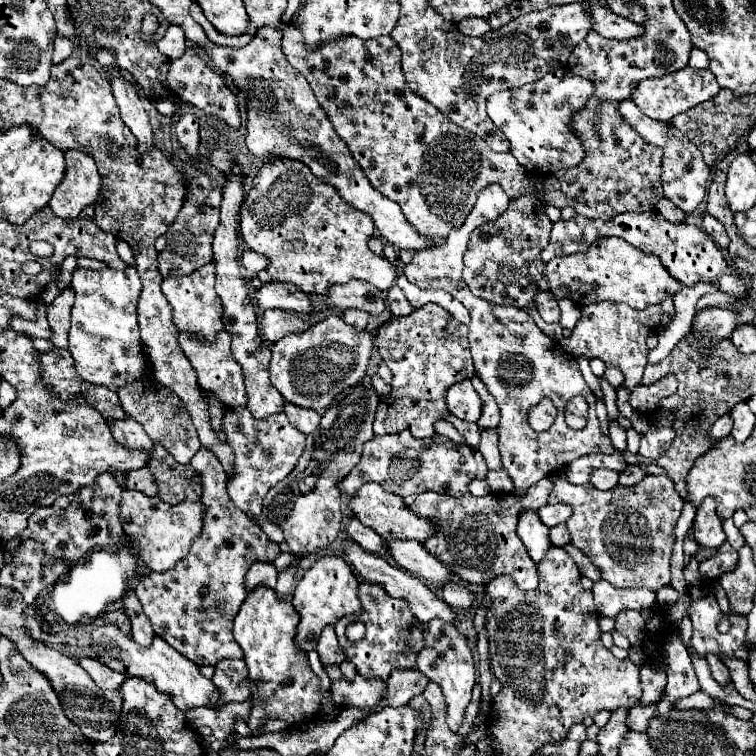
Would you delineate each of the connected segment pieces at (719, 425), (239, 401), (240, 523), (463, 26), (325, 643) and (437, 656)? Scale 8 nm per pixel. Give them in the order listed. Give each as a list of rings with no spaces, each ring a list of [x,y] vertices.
[[[723,415],[719,421],[713,423],[713,427],[711,427],[711,439],[715,441],[715,445],[717,445],[723,437],[727,437],[727,435],[731,433],[731,425],[733,425],[733,421],[731,421],[729,415]]]
[[[219,331],[215,335],[215,341],[201,341],[197,339],[193,333],[179,333],[177,335],[179,347],[183,349],[183,353],[187,355],[187,359],[191,361],[193,369],[197,371],[197,381],[199,387],[205,393],[211,393],[213,397],[217,397],[219,401],[223,401],[223,405],[227,407],[239,407],[247,403],[247,393],[245,393],[245,383],[243,383],[243,371],[237,365],[237,361],[231,355],[231,335],[225,331]]]
[[[199,449],[191,459],[191,467],[201,475],[203,483],[199,499],[205,507],[201,535],[193,541],[183,561],[165,573],[141,577],[135,591],[161,639],[197,665],[215,665],[221,659],[243,659],[233,639],[233,619],[247,597],[245,573],[255,561],[273,563],[281,549],[255,521],[231,505],[227,497],[227,475],[217,457],[211,457],[207,449]]]
[[[463,19],[457,27],[461,33],[473,35],[473,37],[479,37],[479,35],[485,35],[491,31],[491,25],[485,19]]]
[[[327,625],[323,629],[323,633],[319,637],[319,643],[317,643],[317,653],[319,653],[319,659],[321,659],[323,665],[341,665],[347,659],[347,655],[339,647],[333,625]]]
[[[433,619],[427,625],[429,625],[429,629],[425,633],[425,647],[417,657],[417,669],[429,681],[433,681],[441,687],[445,703],[447,703],[447,725],[457,731],[463,721],[463,713],[471,701],[471,689],[477,681],[473,653],[467,645],[467,639],[457,631],[455,625],[445,623],[441,619]]]

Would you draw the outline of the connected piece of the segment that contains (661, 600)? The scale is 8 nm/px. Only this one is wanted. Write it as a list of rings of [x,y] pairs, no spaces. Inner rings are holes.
[[[663,587],[663,589],[657,593],[657,603],[659,603],[661,607],[667,607],[667,605],[675,603],[677,597],[679,597],[679,593],[677,593],[673,587]]]

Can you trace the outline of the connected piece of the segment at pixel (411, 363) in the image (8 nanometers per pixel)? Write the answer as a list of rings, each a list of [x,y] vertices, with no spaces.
[[[427,303],[407,317],[393,317],[377,327],[375,345],[381,359],[393,371],[391,395],[379,399],[373,421],[375,435],[399,433],[409,429],[415,439],[433,437],[433,423],[449,415],[445,393],[453,383],[473,375],[473,359],[469,353],[467,325],[453,319],[451,313],[435,303]]]

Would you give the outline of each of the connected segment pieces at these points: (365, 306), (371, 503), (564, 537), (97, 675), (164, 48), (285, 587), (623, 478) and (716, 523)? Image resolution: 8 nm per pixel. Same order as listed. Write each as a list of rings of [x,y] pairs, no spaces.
[[[349,281],[347,285],[333,285],[327,295],[329,307],[363,309],[369,315],[381,315],[385,311],[385,297],[367,281]]]
[[[367,483],[363,485],[355,497],[349,499],[349,511],[353,517],[357,517],[363,525],[375,529],[385,541],[391,539],[415,539],[415,541],[425,541],[433,533],[433,525],[429,519],[417,517],[411,513],[411,509],[403,503],[403,499],[395,493],[387,493],[379,483]]]
[[[565,523],[552,527],[549,536],[552,546],[562,547],[571,543],[571,538]]]
[[[83,657],[79,659],[79,665],[93,677],[93,681],[101,687],[101,689],[117,689],[121,687],[121,683],[125,681],[123,673],[115,673],[113,669],[107,669],[107,665],[103,665],[103,661],[99,659],[91,659],[91,657]]]
[[[171,25],[171,27],[167,29],[167,33],[165,33],[165,37],[157,43],[157,47],[159,47],[159,51],[161,51],[165,57],[169,57],[169,59],[179,59],[179,57],[185,53],[185,49],[187,49],[183,29]]]
[[[291,567],[291,569],[283,571],[283,573],[279,573],[277,587],[275,587],[275,591],[277,591],[279,597],[285,597],[295,587],[295,573],[297,573],[297,567]]]
[[[629,465],[629,467],[619,475],[619,485],[629,487],[629,485],[633,485],[633,483],[639,483],[641,479],[643,479],[643,471],[641,471],[639,467],[635,467],[635,465]]]
[[[707,497],[707,501],[703,501],[697,507],[697,515],[695,515],[693,527],[691,527],[697,545],[709,547],[709,549],[719,549],[725,543],[725,533],[723,533],[721,523],[723,521],[719,521],[719,515],[715,511],[715,499]]]

